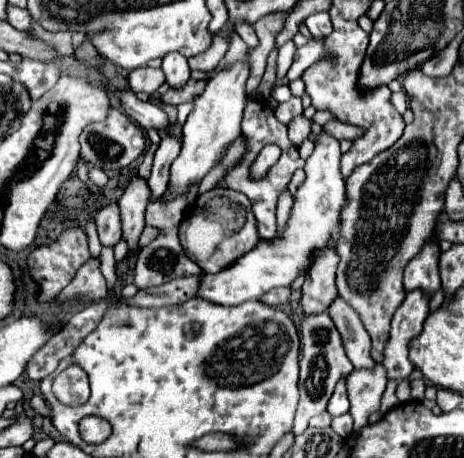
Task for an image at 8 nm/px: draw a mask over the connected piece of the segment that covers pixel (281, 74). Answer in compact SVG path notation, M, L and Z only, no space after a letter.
M288 41L286 45L280 47L280 51L278 51L278 79L284 79L284 77L286 77L286 71L288 71L290 65L292 65L294 51L296 51L296 47L294 47L292 41Z

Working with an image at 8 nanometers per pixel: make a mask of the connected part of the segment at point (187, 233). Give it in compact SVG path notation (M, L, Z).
M210 189L198 197L192 215L180 225L180 241L184 251L202 267L204 273L218 273L248 251L252 251L258 241L256 217L252 213L246 195L230 189Z

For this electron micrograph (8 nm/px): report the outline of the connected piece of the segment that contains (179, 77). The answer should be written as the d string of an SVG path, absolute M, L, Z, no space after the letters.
M176 51L162 57L162 71L170 87L182 87L190 79L188 61L184 55L178 55Z

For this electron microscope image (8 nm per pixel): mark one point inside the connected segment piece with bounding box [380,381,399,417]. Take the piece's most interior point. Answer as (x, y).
(389, 399)

